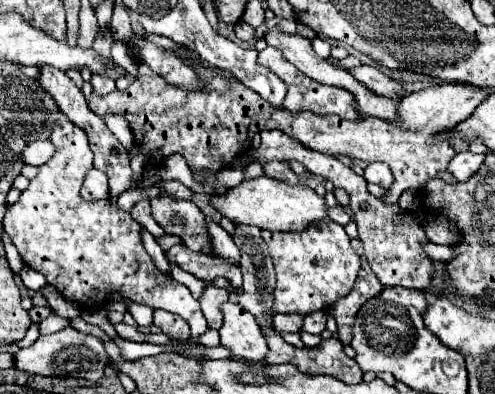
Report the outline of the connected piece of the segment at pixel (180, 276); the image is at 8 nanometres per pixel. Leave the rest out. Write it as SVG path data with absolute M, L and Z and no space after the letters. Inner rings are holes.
M169 262L169 265L171 268L172 278L180 284L185 285L190 290L193 297L196 300L199 300L204 289L209 286L209 284L180 269L180 267L174 265L173 263Z

